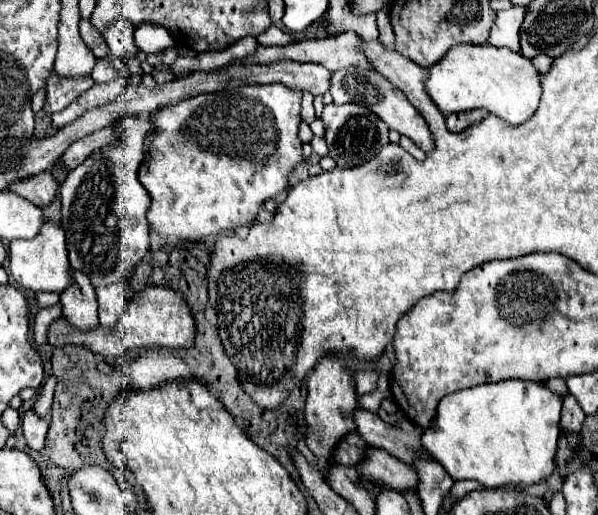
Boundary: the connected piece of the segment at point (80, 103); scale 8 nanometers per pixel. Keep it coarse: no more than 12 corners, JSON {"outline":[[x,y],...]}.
{"outline":[[128,75],[98,85],[52,115],[56,127],[72,123],[94,107],[114,103]]}

